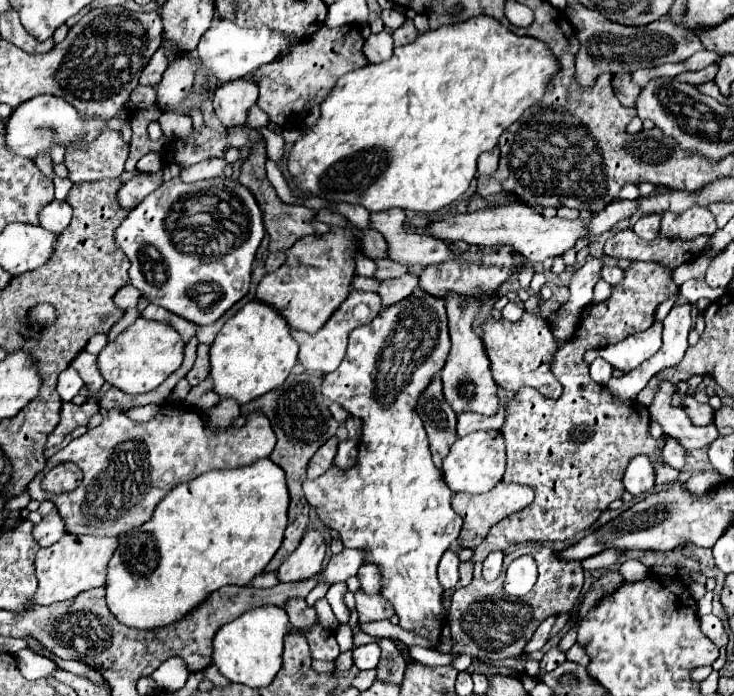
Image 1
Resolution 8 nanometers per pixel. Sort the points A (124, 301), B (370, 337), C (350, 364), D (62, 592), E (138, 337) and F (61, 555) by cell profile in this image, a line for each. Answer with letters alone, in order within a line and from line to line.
A
B C
D F
E

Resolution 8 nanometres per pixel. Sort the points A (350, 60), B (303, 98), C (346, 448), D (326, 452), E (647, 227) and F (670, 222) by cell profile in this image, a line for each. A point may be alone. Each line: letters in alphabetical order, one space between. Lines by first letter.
A B
C
D
E
F

